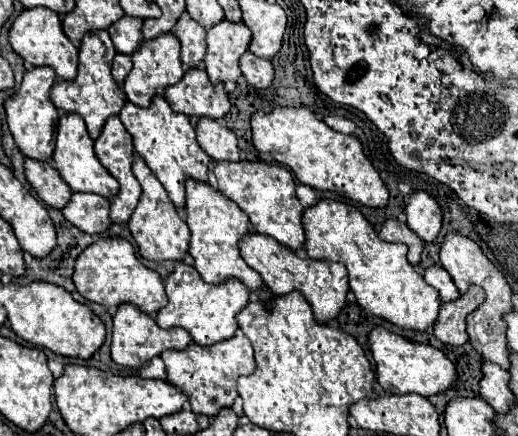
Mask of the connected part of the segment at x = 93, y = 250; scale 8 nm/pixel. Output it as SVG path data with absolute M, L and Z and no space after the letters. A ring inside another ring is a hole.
M101 238L89 244L75 262L73 282L77 292L91 302L103 304L105 308L115 308L123 302L131 302L147 314L155 314L167 304L165 286L161 276L147 268L135 254L135 248L125 238Z

